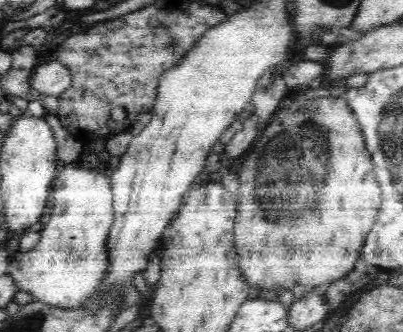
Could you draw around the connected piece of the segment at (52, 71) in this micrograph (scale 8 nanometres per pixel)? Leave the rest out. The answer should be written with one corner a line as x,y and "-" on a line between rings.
59,60
45,62
34,69
30,83
33,93
38,96
59,96
70,88
71,72

